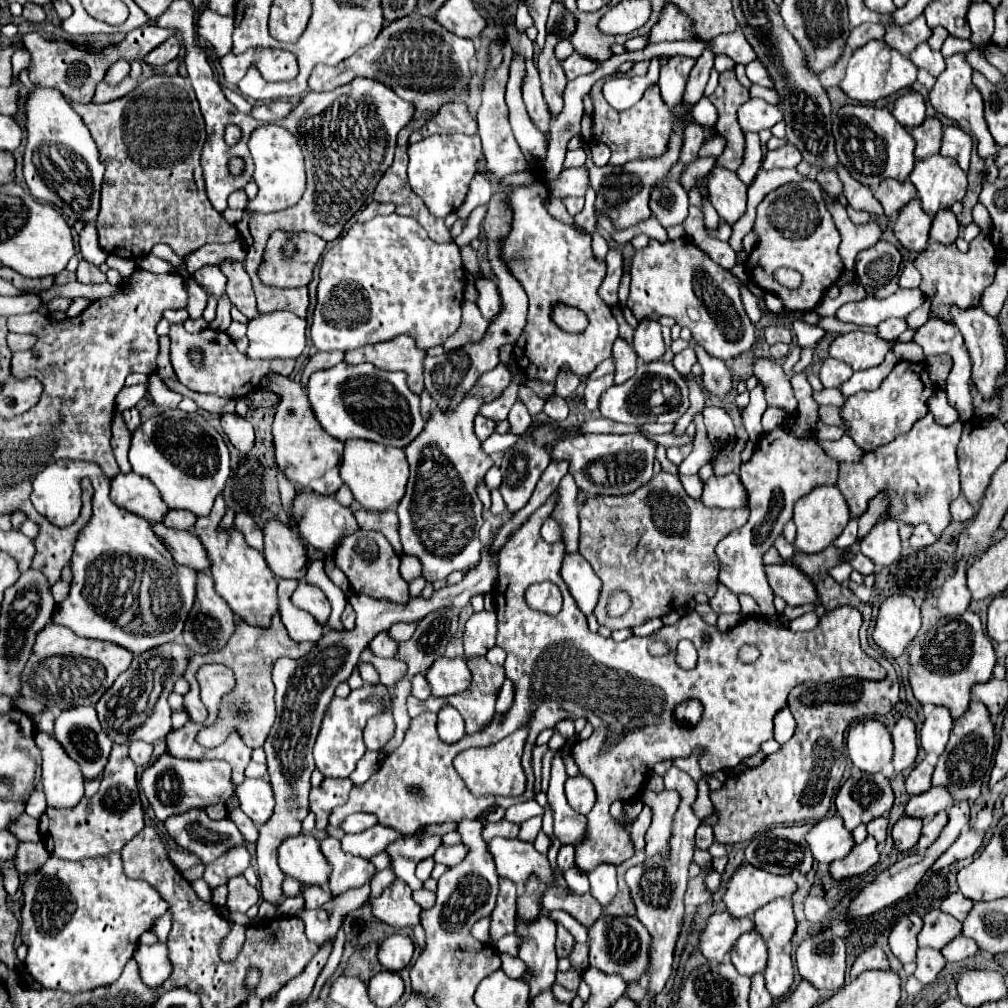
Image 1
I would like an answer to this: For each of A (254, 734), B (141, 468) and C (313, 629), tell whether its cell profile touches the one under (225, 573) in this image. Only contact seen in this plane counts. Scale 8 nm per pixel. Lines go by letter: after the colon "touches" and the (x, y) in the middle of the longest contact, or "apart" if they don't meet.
A: touches (257, 626)
B: touches (211, 507)
C: touches (278, 596)

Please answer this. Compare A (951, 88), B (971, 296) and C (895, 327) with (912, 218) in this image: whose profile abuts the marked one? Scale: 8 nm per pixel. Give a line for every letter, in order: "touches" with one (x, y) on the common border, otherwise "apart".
A: apart
B: touches (925, 248)
C: apart

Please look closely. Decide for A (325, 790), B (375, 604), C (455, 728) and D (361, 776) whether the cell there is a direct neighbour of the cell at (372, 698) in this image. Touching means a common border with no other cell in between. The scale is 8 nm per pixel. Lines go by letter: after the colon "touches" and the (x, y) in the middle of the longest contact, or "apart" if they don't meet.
A: touches (337, 777)
B: touches (318, 733)
C: apart
D: touches (356, 763)

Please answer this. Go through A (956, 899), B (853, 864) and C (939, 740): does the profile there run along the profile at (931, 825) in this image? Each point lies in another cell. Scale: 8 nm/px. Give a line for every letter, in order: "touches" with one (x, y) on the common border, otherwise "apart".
A: apart
B: apart
C: apart

